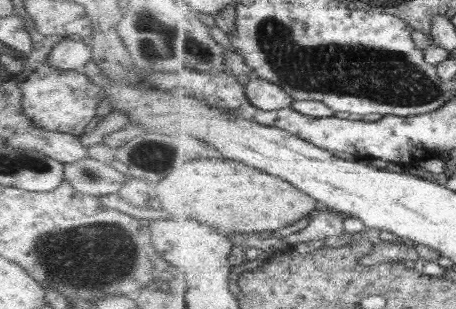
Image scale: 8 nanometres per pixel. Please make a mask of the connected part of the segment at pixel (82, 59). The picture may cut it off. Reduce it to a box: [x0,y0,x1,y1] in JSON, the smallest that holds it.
[46,37,90,70]

